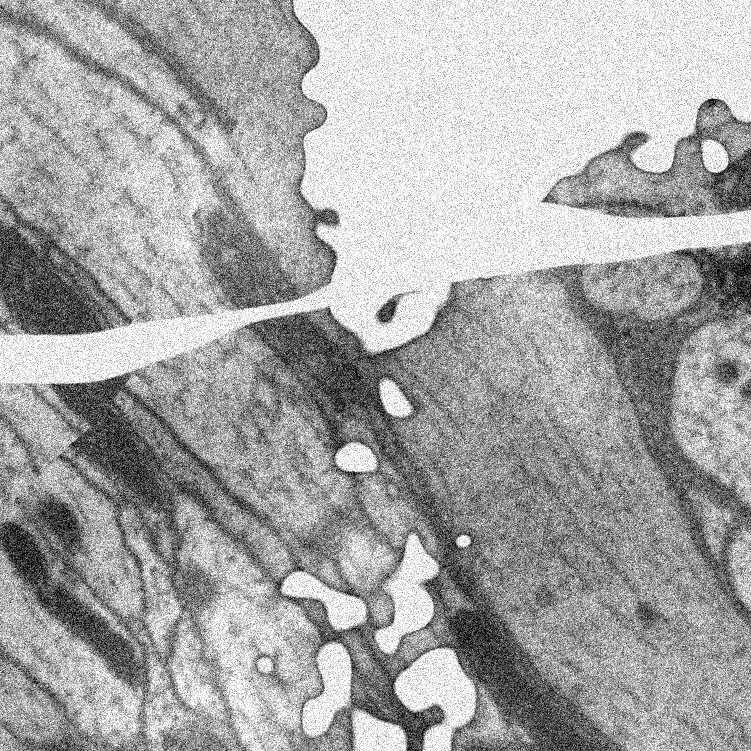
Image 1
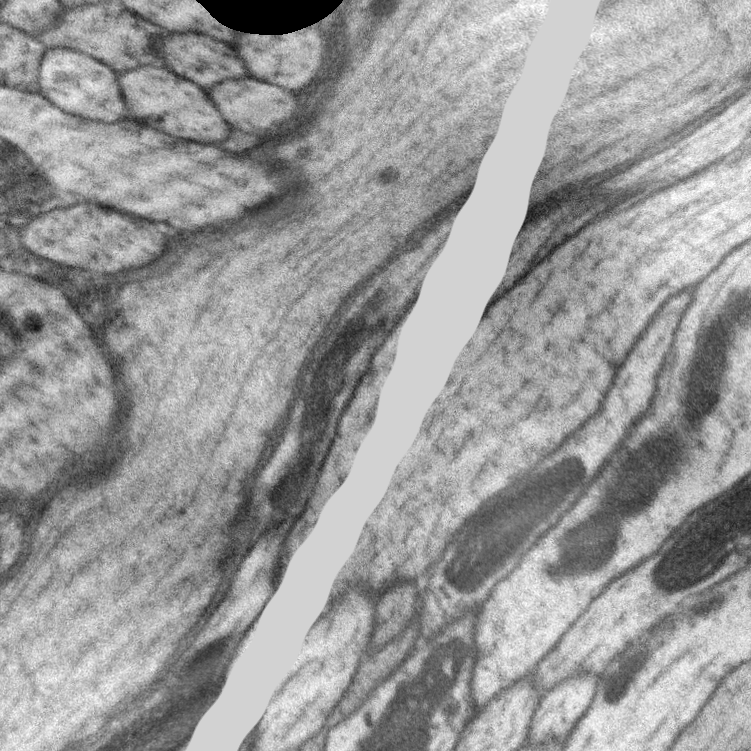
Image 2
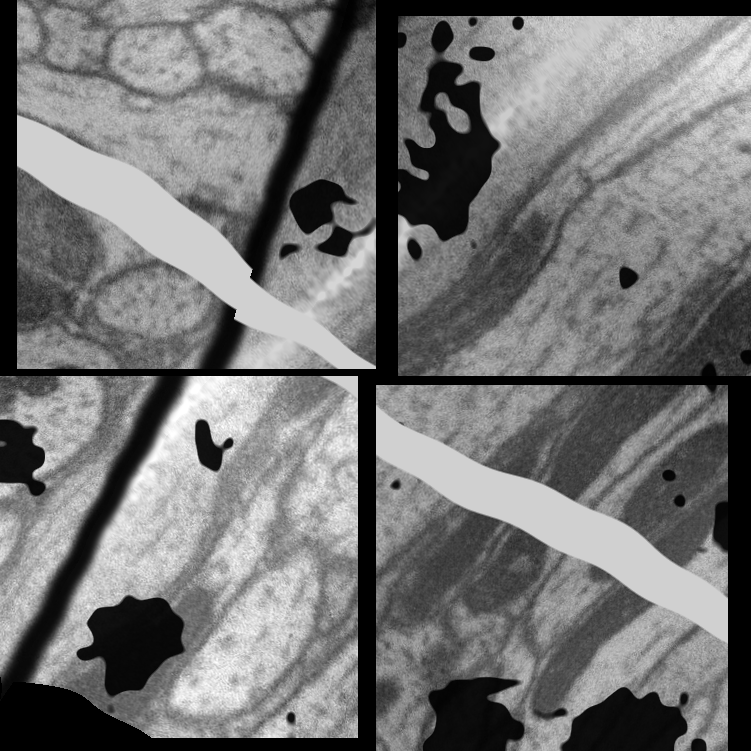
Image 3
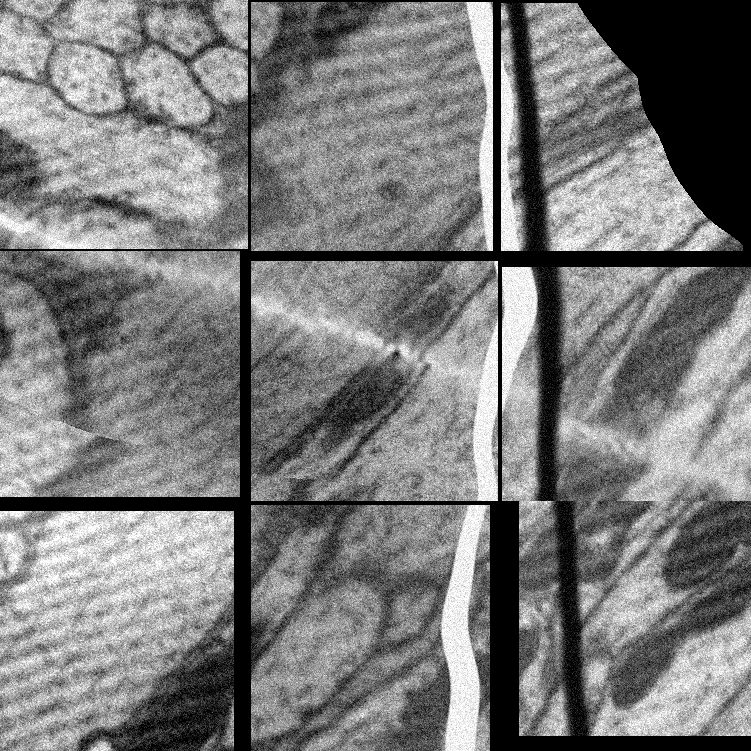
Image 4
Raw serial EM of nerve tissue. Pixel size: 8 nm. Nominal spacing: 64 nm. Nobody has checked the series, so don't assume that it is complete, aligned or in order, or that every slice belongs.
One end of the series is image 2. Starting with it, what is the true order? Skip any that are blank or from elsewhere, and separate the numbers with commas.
2, 4, 3, 1

